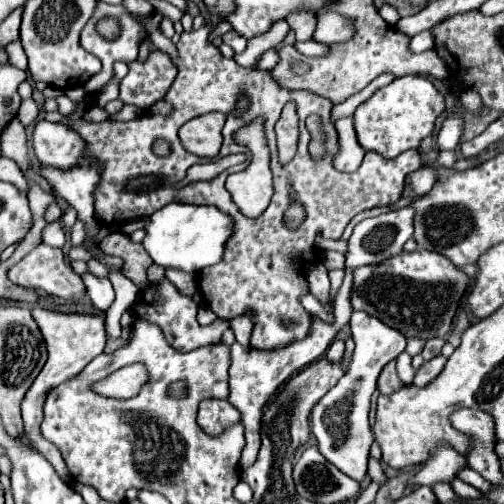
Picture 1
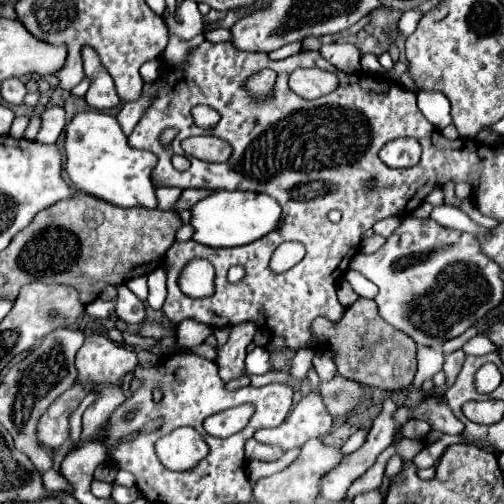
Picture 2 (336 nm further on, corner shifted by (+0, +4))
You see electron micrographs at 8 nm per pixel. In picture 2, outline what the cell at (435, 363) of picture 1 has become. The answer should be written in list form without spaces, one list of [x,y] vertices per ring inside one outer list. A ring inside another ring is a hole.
[[[455,350],[455,352],[451,352],[451,354],[445,358],[443,372],[447,374],[447,380],[449,380],[451,384],[455,382],[457,374],[459,374],[459,370],[461,370],[461,366],[463,366],[463,362],[465,362],[465,352],[463,352],[463,350]]]

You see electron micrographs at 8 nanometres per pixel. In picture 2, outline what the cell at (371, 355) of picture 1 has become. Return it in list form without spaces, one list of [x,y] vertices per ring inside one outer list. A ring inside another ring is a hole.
[[[347,270],[345,280],[347,280],[347,282],[353,286],[353,290],[355,290],[359,296],[363,296],[363,298],[375,298],[375,294],[377,294],[377,290],[379,290],[373,282],[369,282],[365,276],[361,276],[359,272],[353,272],[353,270]]]

